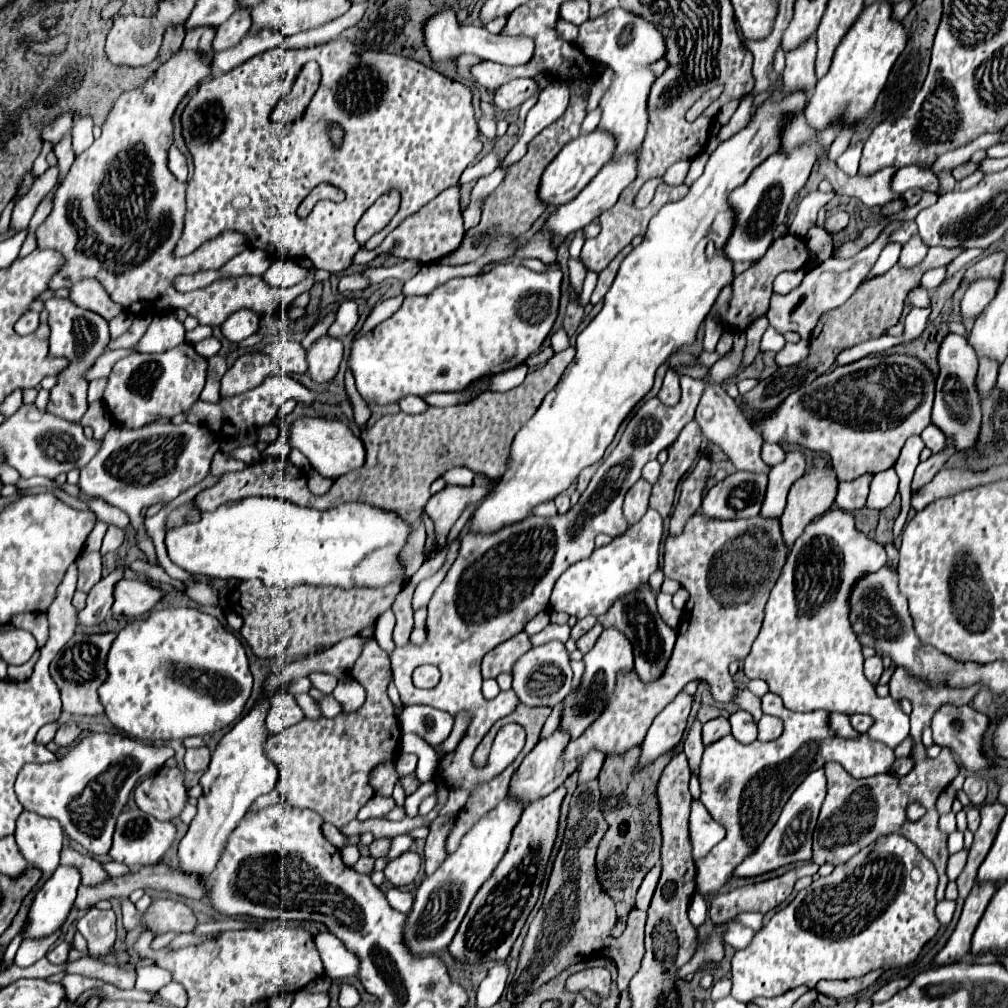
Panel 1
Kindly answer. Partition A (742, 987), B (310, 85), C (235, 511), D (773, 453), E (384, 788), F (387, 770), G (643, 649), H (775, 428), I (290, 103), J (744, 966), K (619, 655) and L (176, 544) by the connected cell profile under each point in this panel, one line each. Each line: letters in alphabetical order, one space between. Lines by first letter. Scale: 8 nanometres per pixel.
A J
B I
C L
D
E F
G
H
K

